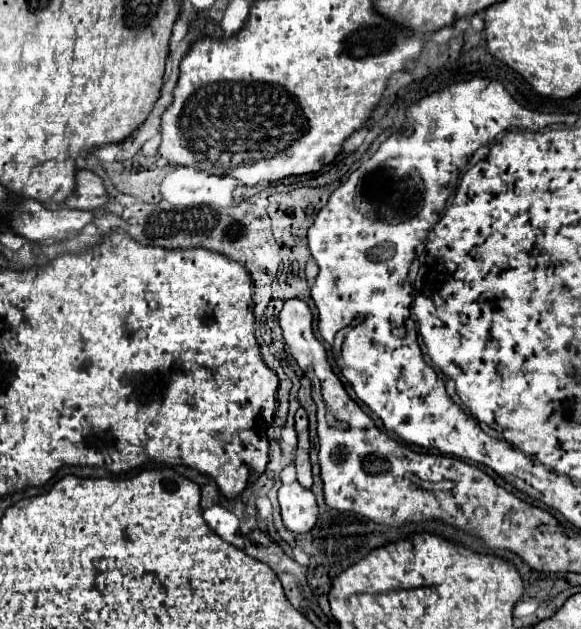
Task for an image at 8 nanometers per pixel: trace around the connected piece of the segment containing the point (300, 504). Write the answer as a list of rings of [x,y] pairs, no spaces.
[[[298,482],[282,484],[278,490],[280,512],[286,530],[294,534],[306,534],[318,522],[318,506],[314,494]]]

